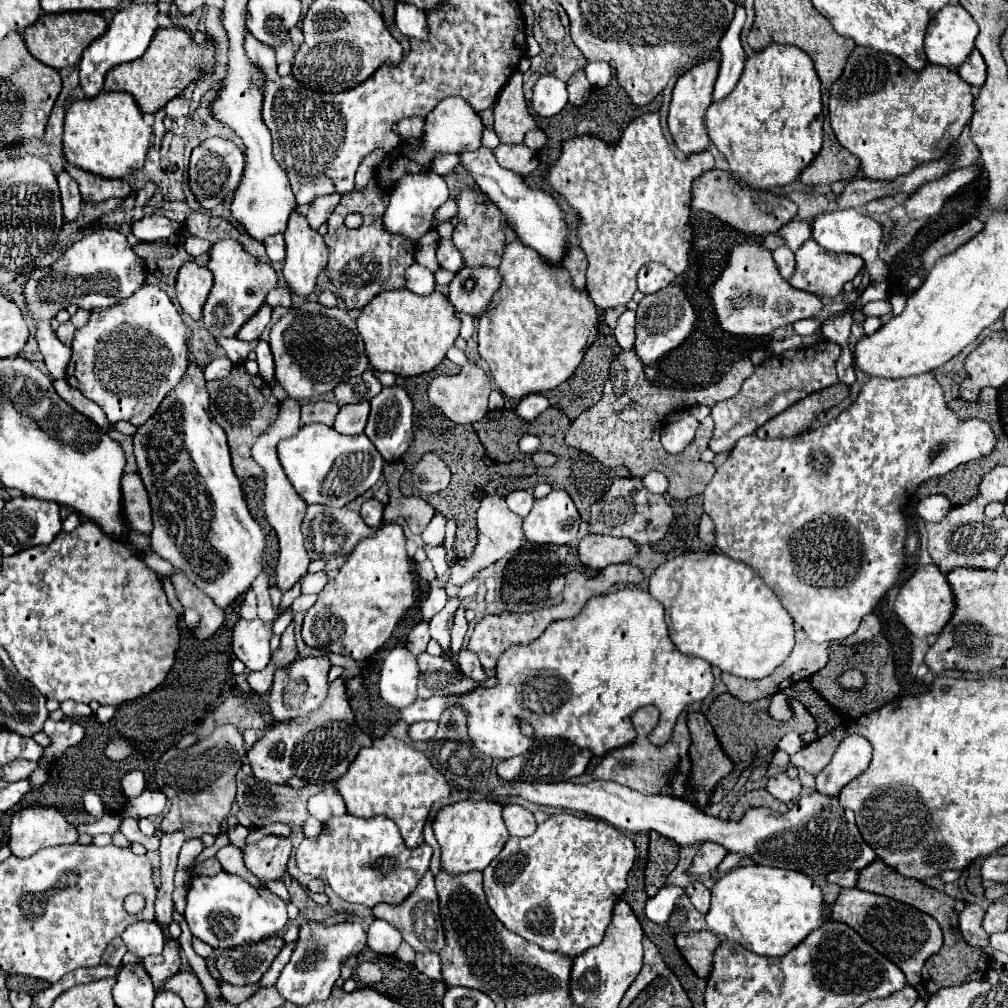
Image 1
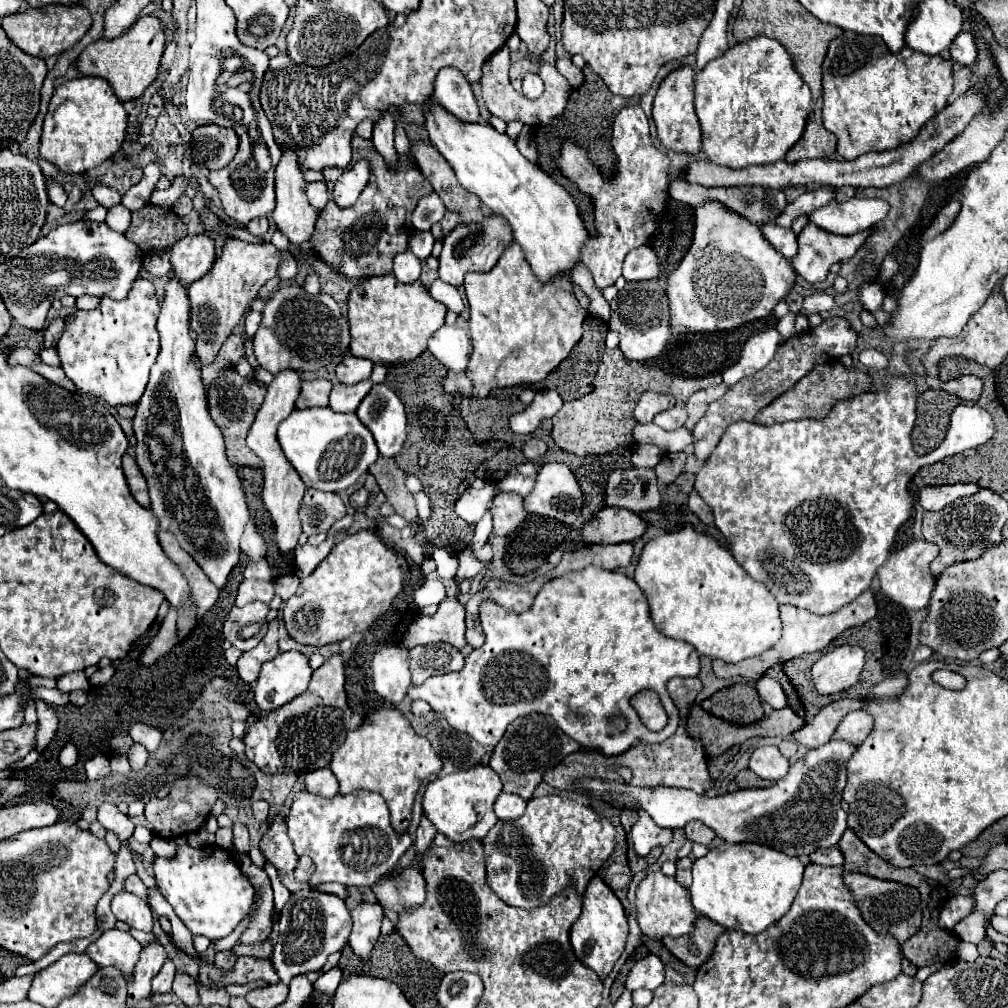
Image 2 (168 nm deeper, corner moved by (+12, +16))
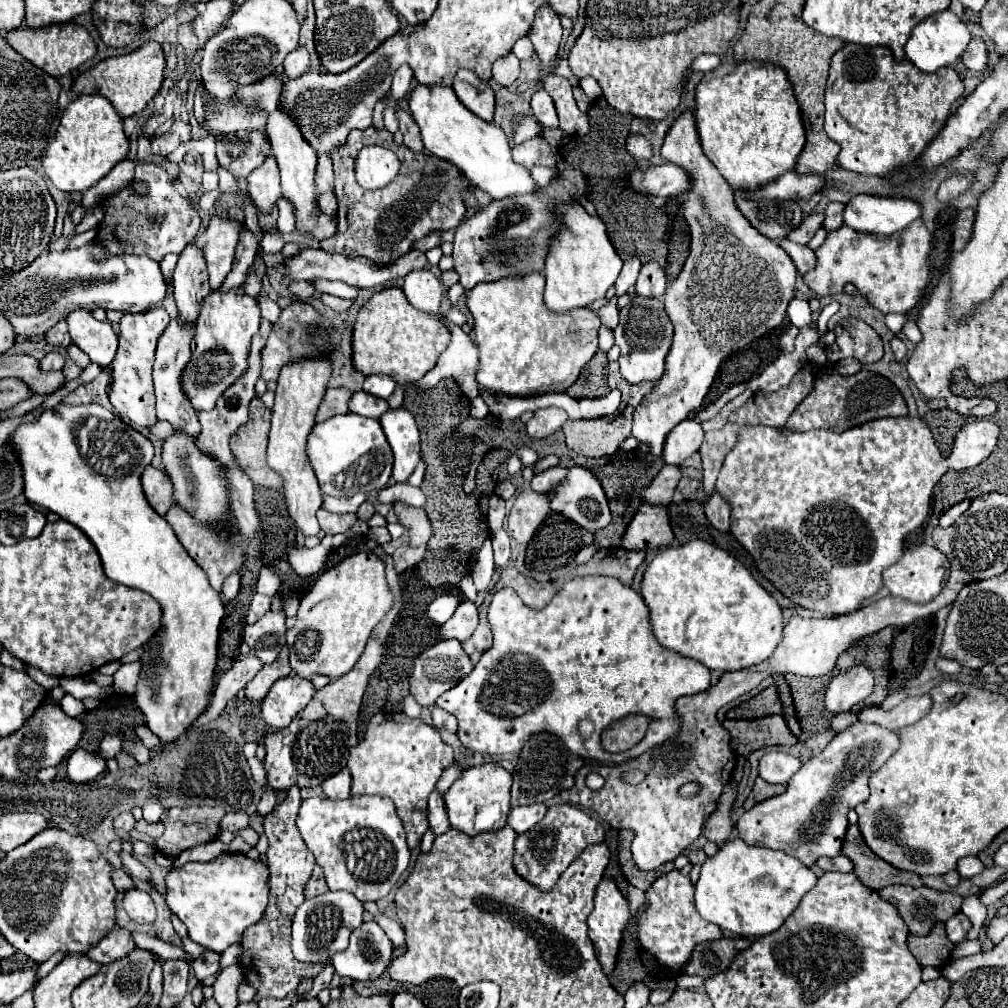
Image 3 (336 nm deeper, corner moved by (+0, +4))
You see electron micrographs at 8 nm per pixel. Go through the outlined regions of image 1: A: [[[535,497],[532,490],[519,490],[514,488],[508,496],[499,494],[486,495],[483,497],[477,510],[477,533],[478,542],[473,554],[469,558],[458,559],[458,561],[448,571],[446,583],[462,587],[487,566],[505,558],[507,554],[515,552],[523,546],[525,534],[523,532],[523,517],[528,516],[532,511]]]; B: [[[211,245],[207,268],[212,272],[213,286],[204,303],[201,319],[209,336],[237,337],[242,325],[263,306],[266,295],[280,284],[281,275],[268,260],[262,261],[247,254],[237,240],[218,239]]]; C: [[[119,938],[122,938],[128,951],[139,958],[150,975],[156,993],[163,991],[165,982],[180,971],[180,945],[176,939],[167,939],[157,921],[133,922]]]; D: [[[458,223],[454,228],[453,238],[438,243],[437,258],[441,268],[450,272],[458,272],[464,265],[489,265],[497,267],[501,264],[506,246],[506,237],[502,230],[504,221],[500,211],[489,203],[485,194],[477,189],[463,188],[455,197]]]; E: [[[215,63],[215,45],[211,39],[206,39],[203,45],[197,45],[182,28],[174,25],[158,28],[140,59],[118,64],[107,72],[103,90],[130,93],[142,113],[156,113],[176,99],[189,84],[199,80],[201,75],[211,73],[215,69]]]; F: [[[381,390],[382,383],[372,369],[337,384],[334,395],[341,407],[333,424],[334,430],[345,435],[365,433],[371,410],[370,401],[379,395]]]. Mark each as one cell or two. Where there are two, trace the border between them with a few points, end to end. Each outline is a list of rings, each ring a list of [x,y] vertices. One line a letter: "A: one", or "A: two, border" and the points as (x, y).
A: two, border (505, 497), (505, 503), (522, 517)
B: one
C: two, border (166, 938), (163, 949), (159, 953), (147, 955), (140, 960)
D: two, border (451, 239), (460, 252), (465, 264)
E: one
F: two, border (369, 402), (365, 400), (341, 405)

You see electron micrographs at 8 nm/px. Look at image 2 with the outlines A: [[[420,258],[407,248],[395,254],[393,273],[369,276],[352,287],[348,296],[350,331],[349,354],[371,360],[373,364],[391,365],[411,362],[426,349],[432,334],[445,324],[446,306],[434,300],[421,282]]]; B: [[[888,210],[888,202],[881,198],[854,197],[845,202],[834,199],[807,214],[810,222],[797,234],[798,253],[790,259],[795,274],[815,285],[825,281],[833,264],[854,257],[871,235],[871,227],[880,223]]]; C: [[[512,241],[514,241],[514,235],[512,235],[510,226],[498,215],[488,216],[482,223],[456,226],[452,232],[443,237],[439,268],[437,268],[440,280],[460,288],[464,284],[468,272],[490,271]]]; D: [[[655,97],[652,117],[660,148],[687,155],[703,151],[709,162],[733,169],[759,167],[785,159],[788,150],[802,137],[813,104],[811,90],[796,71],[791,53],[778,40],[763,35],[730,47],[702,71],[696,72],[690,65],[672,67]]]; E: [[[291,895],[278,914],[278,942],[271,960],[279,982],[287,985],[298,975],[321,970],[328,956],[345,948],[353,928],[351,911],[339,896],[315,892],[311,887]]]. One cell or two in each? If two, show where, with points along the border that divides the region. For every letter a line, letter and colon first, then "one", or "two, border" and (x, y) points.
A: two, border (393, 273), (402, 282), (419, 279)
B: two, border (810, 222), (812, 221), (826, 231), (838, 235), (851, 235), (868, 228), (870, 229)
C: one
D: two, border (696, 72), (693, 77), (694, 96), (692, 102), (701, 131), (701, 150)
E: one

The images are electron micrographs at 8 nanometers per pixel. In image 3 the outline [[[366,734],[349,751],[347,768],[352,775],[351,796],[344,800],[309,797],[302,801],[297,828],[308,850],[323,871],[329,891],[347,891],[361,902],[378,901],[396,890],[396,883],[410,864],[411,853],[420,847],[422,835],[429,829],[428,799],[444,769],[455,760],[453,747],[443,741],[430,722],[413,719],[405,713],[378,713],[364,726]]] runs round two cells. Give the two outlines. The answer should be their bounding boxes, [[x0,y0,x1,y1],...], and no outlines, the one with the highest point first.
[[347,713,455,849],[297,796,411,902]]

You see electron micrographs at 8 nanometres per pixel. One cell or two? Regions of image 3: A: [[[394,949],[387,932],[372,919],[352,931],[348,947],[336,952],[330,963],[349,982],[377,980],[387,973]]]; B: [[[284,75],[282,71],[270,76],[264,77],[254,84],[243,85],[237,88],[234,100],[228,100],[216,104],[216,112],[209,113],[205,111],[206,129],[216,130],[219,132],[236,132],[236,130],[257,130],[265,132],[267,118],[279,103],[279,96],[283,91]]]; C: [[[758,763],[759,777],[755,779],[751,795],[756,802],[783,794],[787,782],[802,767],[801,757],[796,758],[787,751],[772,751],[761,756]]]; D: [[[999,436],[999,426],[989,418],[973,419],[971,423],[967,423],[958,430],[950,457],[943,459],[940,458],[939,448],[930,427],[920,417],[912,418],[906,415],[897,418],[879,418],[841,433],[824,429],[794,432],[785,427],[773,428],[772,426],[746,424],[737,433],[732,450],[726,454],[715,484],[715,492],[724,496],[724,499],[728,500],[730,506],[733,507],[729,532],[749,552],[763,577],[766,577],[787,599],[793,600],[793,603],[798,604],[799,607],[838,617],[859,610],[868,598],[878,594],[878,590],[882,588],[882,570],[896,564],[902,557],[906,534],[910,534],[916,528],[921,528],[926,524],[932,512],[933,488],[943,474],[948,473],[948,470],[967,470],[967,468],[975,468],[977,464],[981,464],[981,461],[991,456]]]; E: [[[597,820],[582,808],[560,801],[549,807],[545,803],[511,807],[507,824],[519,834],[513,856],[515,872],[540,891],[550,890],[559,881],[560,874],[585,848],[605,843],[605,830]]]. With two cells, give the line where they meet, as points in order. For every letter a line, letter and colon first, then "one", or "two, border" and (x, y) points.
A: one
B: one
C: two, border (758, 777), (762, 777), (768, 782), (786, 785)
D: one
E: two, border (548, 807), (543, 816), (531, 828), (519, 834)

